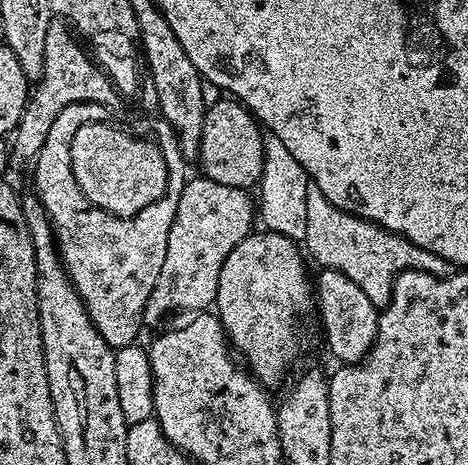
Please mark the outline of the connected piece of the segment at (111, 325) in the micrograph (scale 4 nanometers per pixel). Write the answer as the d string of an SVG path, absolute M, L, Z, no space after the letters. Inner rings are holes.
M77 102L62 109L56 120L52 121L52 129L48 129L48 137L32 164L32 170L33 190L50 216L56 232L56 246L66 270L70 272L70 282L77 289L90 320L104 341L117 349L131 346L137 340L134 338L138 330L143 330L148 297L152 297L152 289L160 277L160 269L168 253L168 233L188 178L188 163L182 158L180 149L168 146L162 152L167 161L167 189L163 196L131 219L111 215L106 219L106 235L110 235L110 239L98 239L98 219L94 219L94 215L82 215L82 199L78 199L81 189L72 171L72 139L82 125L107 123L111 120L110 115L111 108L96 102ZM53 171L58 171L58 175L50 176Z

